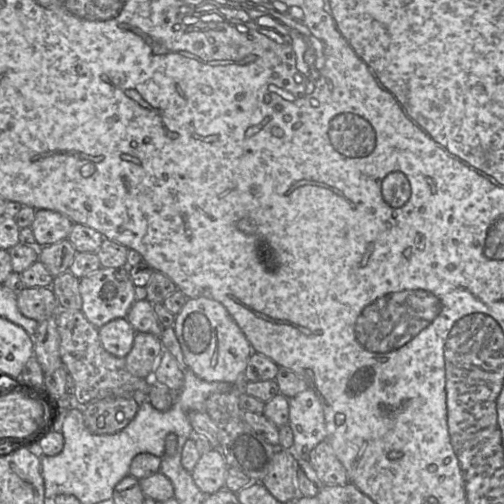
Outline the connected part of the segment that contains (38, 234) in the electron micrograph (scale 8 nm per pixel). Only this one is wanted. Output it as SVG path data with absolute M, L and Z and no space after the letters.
M36 210L35 219L30 226L36 240L35 247L42 248L62 239L68 239L73 224L71 219L60 212Z

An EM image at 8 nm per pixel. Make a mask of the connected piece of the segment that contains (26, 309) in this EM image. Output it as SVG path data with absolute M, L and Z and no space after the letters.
M51 287L24 288L17 294L20 312L31 319L43 321L59 310L57 297Z

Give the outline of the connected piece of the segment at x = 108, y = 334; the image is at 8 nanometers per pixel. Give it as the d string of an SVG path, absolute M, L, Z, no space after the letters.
M116 318L98 328L102 346L117 357L125 357L132 349L136 331L126 318Z

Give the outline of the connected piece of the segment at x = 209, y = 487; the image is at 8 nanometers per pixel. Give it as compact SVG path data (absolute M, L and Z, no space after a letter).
M218 448L201 454L197 464L191 471L197 487L205 494L210 495L225 488L228 465Z

